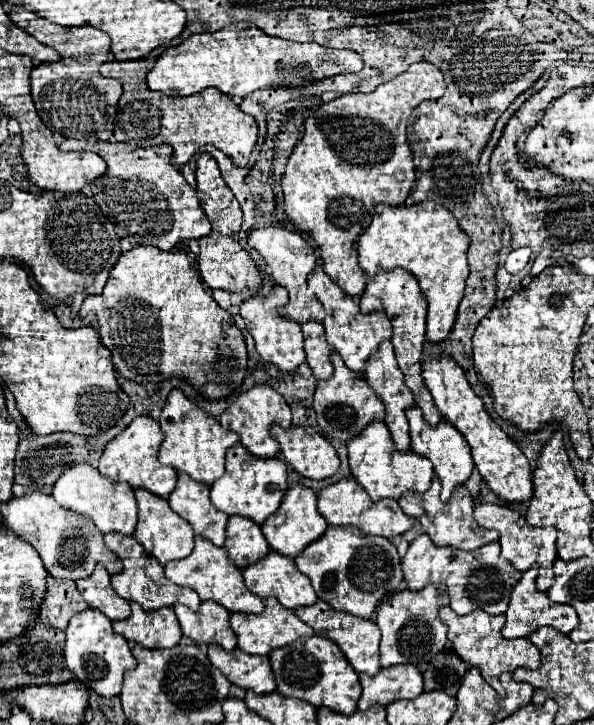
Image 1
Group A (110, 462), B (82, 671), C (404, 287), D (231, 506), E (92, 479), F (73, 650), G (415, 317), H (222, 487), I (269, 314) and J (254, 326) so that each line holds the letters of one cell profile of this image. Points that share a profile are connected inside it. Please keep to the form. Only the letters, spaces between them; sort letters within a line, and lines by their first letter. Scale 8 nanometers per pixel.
A
B F
C G
D H
E
I J

